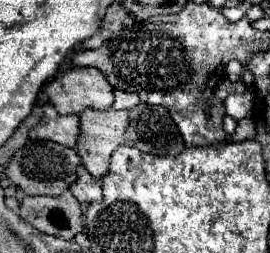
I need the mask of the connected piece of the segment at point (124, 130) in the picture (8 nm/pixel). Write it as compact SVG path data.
M140 103L134 109L126 109L126 111L84 109L80 113L80 137L74 149L80 155L82 165L94 177L102 177L108 171L106 169L108 159L118 145L138 147L144 153L154 153L154 155L178 155L186 147L172 117L164 107L152 107L152 105Z

